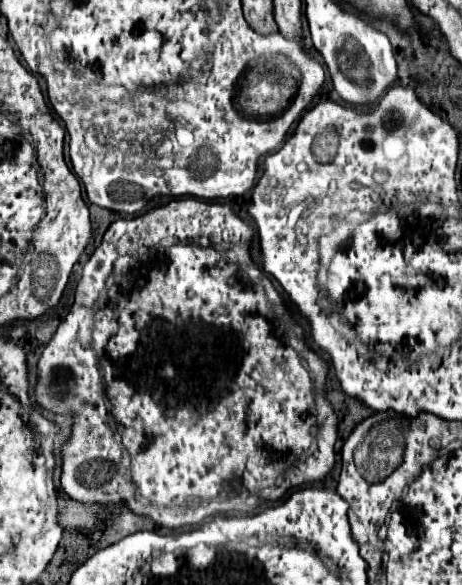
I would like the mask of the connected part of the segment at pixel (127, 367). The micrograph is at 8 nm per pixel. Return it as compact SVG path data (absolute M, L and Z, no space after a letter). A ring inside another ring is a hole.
M181 199L181 201L171 201L171 203L169 203L169 205L165 205L165 207L157 207L157 209L151 209L151 211L147 211L147 213L145 213L145 215L139 215L139 217L133 217L133 219L119 219L119 221L115 221L115 223L111 223L111 227L109 227L109 229L107 229L107 233L105 233L105 237L103 237L103 241L101 241L101 245L99 245L99 247L97 247L97 249L95 249L95 253L93 253L93 255L91 255L91 257L89 257L89 261L87 261L87 263L85 263L85 267L83 267L83 277L81 277L81 281L79 281L79 285L77 285L77 287L76 287L76 290L75 290L75 299L74 299L74 303L73 303L73 306L72 306L72 307L71 307L71 309L70 309L70 311L69 311L69 313L68 313L68 315L67 315L67 316L66 316L66 317L65 317L65 320L64 320L64 319L63 319L63 320L62 320L62 321L61 321L61 323L60 323L60 325L59 325L59 329L57 329L57 333L55 333L55 335L53 335L53 339L51 339L51 341L49 341L49 345L47 345L47 347L45 347L45 351L43 351L43 355L41 355L41 359L39 359L39 383L37 383L37 387L35 387L35 395L37 395L37 403L39 403L39 405L41 405L41 407L45 407L45 409L51 409L51 411L55 411L55 413L73 413L73 415L75 415L75 423L73 423L73 435L71 435L71 439L69 439L69 441L67 441L67 443L65 443L65 445L63 445L63 473L61 473L61 487L63 487L63 491L65 491L65 493L67 493L67 495L69 495L69 497L73 497L73 499L77 499L77 501L83 501L83 503L107 503L107 501L115 501L115 503L117 503L117 501L125 501L125 503L129 503L129 505L141 505L141 507L143 507L143 513L145 513L145 515L149 515L149 517L153 517L153 519L155 519L155 521L157 521L157 523L159 523L159 525L165 525L165 527L181 527L181 525L187 525L187 523L189 523L189 525L193 525L193 523L199 523L199 521L203 521L203 519L205 519L205 517L207 517L207 515L215 515L215 513L221 513L221 511L225 511L225 505L219 505L219 503L217 503L217 501L207 501L207 503L195 503L195 505L185 505L185 507L179 507L179 509L165 509L165 507L175 507L175 505L181 505L181 503L191 503L191 501L193 501L193 499L213 499L213 497L223 497L223 499L227 499L227 497L235 497L235 501L237 501L237 497L239 497L239 511L243 511L243 513L251 513L251 511L253 511L253 509L255 509L255 507L257 507L257 505L259 505L259 503L261 503L261 501L263 501L263 497L261 497L261 495L257 495L257 493L259 493L259 491L261 491L261 489L265 489L265 487L271 487L271 485L273 485L273 479L277 479L277 475L281 475L281 473L283 473L283 471L287 471L287 467L289 467L289 465L291 465L291 463L293 463L293 457L299 457L299 455L301 455L301 453L303 453L303 451L307 451L307 447L309 447L309 445L311 445L311 439L313 439L313 435L315 435L315 417L313 417L313 405L315 405L315 406L331 406L331 416L330 416L330 417L329 417L329 418L327 418L327 419L326 419L326 421L325 421L325 422L324 422L324 423L323 423L323 424L321 424L321 425L320 425L320 426L319 426L319 429L318 429L318 432L317 432L317 435L316 435L316 440L317 440L317 445L318 445L318 451L317 451L317 453L315 453L315 455L311 455L311 457L307 457L307 481L317 481L317 479L323 479L323 477L325 477L325 475L327 475L327 471L329 471L329 469L331 469L331 467L333 467L333 466L334 466L334 464L335 464L335 456L336 456L336 453L335 453L335 450L334 450L334 446L335 446L335 443L336 443L336 440L337 440L337 430L338 430L338 419L337 419L337 416L336 416L336 415L335 415L335 413L334 413L334 410L333 410L333 407L332 407L332 405L331 405L331 404L330 404L330 403L329 403L329 402L328 402L328 400L327 400L327 398L326 398L326 396L327 396L327 390L326 390L326 377L327 377L327 373L328 373L328 367L329 367L329 366L328 366L328 362L326 362L326 361L325 361L325 360L324 360L324 359L323 359L323 358L322 358L322 357L321 357L321 355L320 355L320 354L318 354L318 353L317 353L317 352L314 352L314 351L313 351L313 350L312 350L312 349L310 349L310 348L309 348L309 347L308 347L308 346L307 346L307 344L306 344L306 343L305 343L305 342L304 342L304 339L303 339L303 332L301 332L301 326L300 326L300 324L298 324L298 323L295 323L295 324L294 324L294 328L293 328L293 332L292 332L292 333L293 333L293 334L296 334L296 341L300 341L300 342L303 342L303 343L298 343L298 344L297 344L297 347L303 347L303 349L293 349L293 347L291 347L291 325L293 325L293 321L289 321L289 319L287 319L287 317L289 317L289 313L285 313L285 300L284 300L284 298L283 298L283 297L282 297L282 296L281 296L281 295L280 295L280 294L279 294L279 293L277 293L277 291L275 291L275 287L273 287L273 285L271 285L271 281L269 281L269 279L267 279L267 276L266 276L266 274L265 274L265 273L264 273L264 272L263 272L263 271L262 271L262 270L261 270L261 269L260 269L260 268L259 268L259 266L258 266L258 265L257 265L257 264L255 264L255 263L254 263L254 262L253 262L253 261L251 261L251 257L249 257L249 243L251 243L251 237L253 237L253 231L251 231L251 227L249 227L249 225L247 225L247 223L243 223L243 221L241 221L241 219L239 219L239 217L237 217L237 215L235 215L235 213L233 213L233 211L231 211L231 207L227 207L227 205L219 205L219 203L205 203L205 201L199 201L199 199ZM121 255L135 255L135 257L129 257L129 259L127 259L127 267L125 267L125 269L123 269L123 277L121 277L121 279L119 279L119 283L117 283L117 285L111 285L111 287L109 287L109 289L107 289L107 285L105 285L105 281L109 281L109 275L113 275L113 271L111 271L111 269L113 269L113 263L115 263L115 259L117 259L117 257L121 257ZM185 293L195 293L195 297L197 297L197 303L195 303L195 307L193 307L193 309L191 309L191 315L187 315L187 309L185 309ZM94 321L95 321L95 325L93 325L93 337L97 337L97 339L99 339L99 337L101 337L101 339L103 339L103 341L105 341L105 343L103 343L103 345L105 345L105 347L103 347L103 361L99 361L99 359L97 359L97 356L95 356L95 351L93 351L93 349L91 349L91 347L83 347L83 345L81 345L81 341L79 341L79 328L80 328L80 327L82 327L82 326L83 326L83 323L93 323L93 322L94 322ZM99 363L101 363L101 369L103 369L103 363L105 363L105 365L109 365L109 369L111 369L111 371L105 371L105 375L101 375L101 369L99 369ZM103 377L105 377L105 381L107 381L107 397L109 397L109 401L111 401L111 405L113 405L113 409L111 409L111 413L110 413L110 416L111 416L111 421L112 421L112 420L113 420L113 419L114 419L114 417L115 417L115 419L117 419L117 423L119 423L119 427L117 427L117 429L119 429L119 433L121 433L121 441L115 441L115 437L113 437L113 431L111 431L111 427L109 427L109 413L107 413L107 405L105 405L105 401L103 401L103 397L105 397L105 385L103 385ZM133 481L135 481L135 485L137 485L137 489L139 489L139 495L141 495L141 497L145 497L145 499L149 499L149 501L151 501L151 503L155 503L155 505L163 505L163 507L153 507L153 505L145 505L145 503L141 503L141 497L139 497L139 495L137 495L137 489L135 489L135 485L133 485Z

